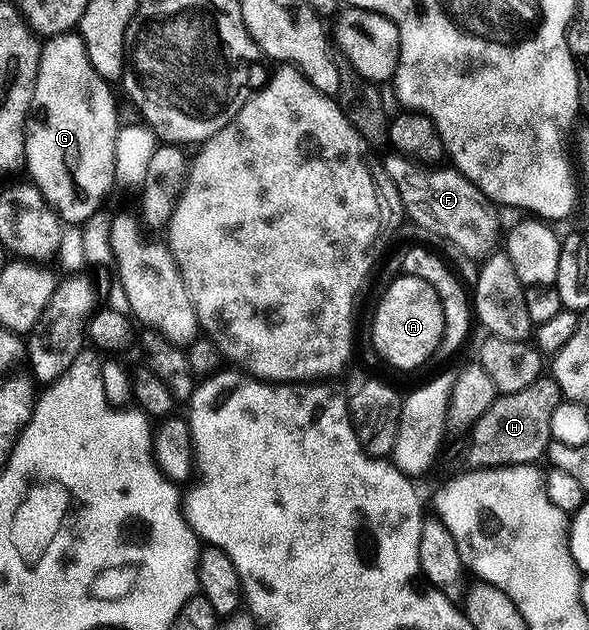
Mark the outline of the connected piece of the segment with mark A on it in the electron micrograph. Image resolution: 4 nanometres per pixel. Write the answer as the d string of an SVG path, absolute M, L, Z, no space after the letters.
M398 275L388 284L373 309L373 350L393 369L417 369L434 360L443 339L443 303L427 279Z

